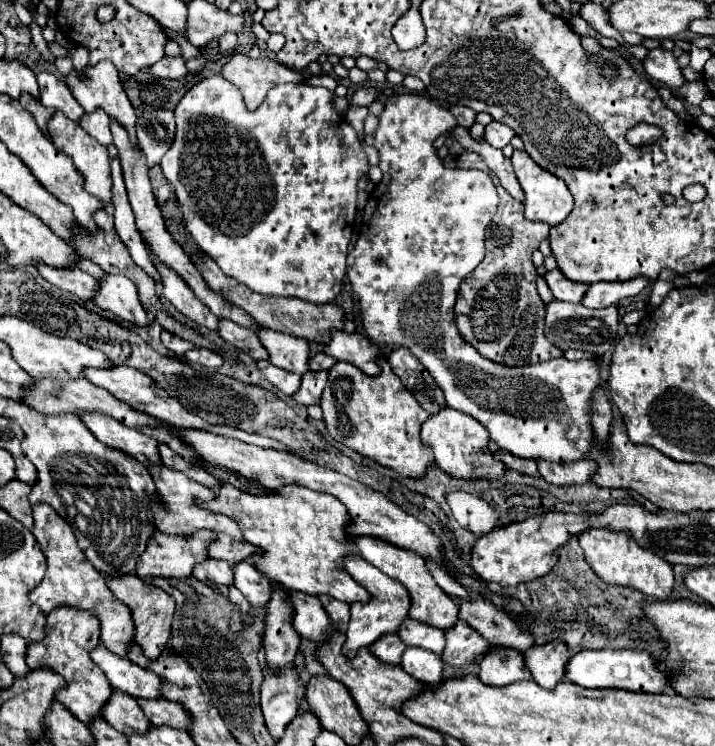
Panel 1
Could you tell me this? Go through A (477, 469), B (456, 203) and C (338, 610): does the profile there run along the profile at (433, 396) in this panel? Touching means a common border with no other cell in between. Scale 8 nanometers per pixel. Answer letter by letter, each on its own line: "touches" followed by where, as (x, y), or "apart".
A: touches (439, 410)
B: touches (425, 369)
C: apart

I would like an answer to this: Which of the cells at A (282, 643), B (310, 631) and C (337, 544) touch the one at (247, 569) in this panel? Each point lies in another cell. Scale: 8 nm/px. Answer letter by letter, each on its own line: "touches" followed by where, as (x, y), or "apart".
A: touches (271, 593)
B: apart
C: touches (259, 572)

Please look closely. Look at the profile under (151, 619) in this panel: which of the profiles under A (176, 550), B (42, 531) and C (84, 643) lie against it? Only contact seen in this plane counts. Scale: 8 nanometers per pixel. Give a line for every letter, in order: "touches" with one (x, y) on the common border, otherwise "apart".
A: touches (141, 577)
B: touches (121, 603)
C: apart

